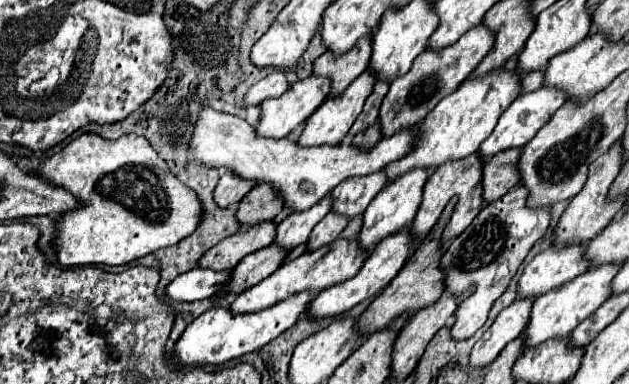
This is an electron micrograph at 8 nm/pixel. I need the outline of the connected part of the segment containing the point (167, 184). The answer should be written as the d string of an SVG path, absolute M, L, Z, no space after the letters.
M84 134L80 138L76 138L74 142L70 142L64 150L60 150L58 154L54 154L52 158L46 158L42 162L42 170L40 170L40 176L54 182L56 186L62 186L66 190L70 190L78 200L82 200L82 208L78 210L72 210L72 212L66 212L64 216L58 218L58 238L56 238L56 254L58 254L58 262L62 266L88 266L88 264L106 264L106 266L120 266L120 264L128 264L132 260L138 260L154 250L160 250L160 248L166 248L166 246L172 246L172 244L178 244L182 238L190 236L198 224L202 222L202 204L200 204L200 198L196 196L196 192L188 186L184 186L166 166L166 162L154 152L154 148L150 146L150 142L142 136L136 136L136 134L128 134L128 136L122 136L120 140L104 140L96 134Z

